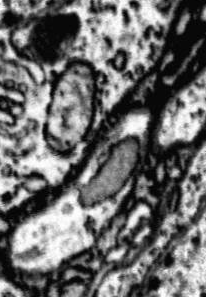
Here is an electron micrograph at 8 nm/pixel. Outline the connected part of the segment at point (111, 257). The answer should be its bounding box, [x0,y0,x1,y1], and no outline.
[104,233,129,267]

